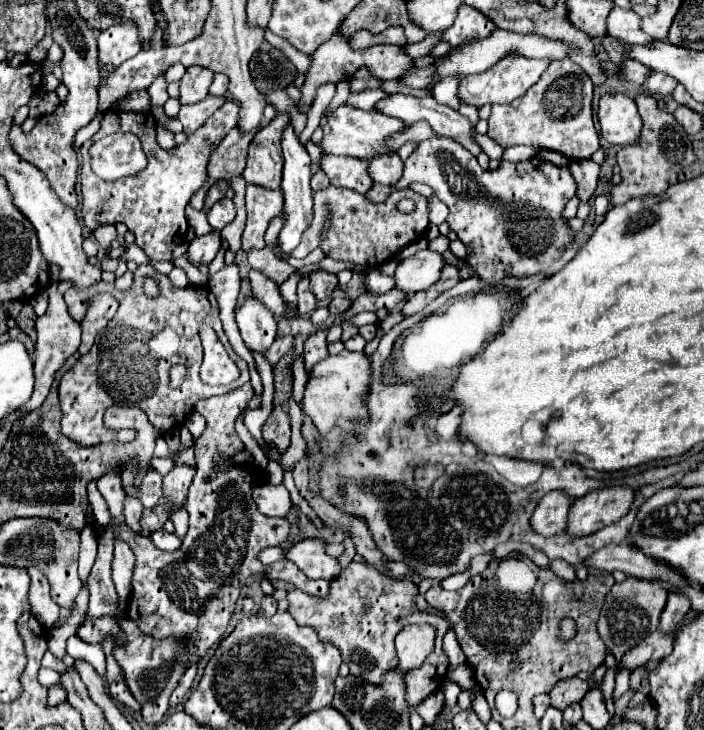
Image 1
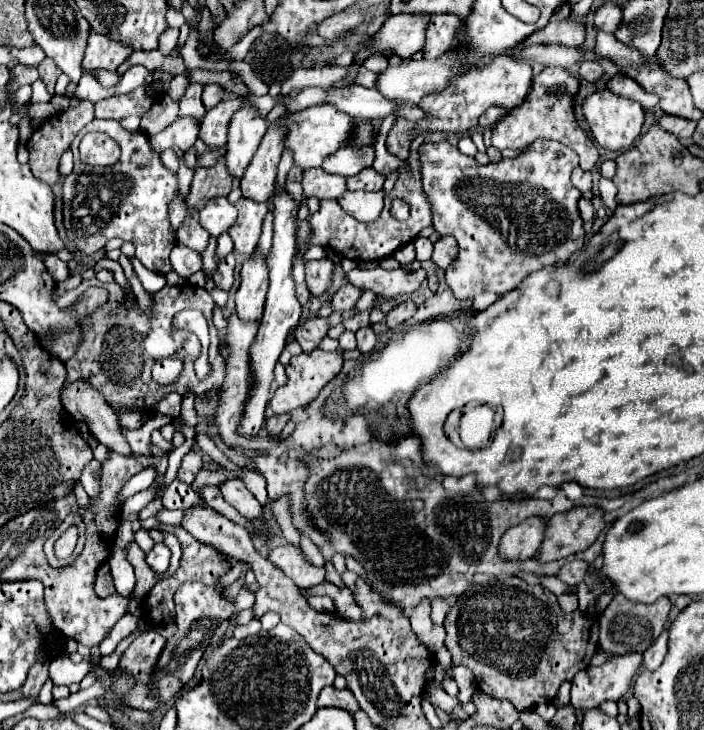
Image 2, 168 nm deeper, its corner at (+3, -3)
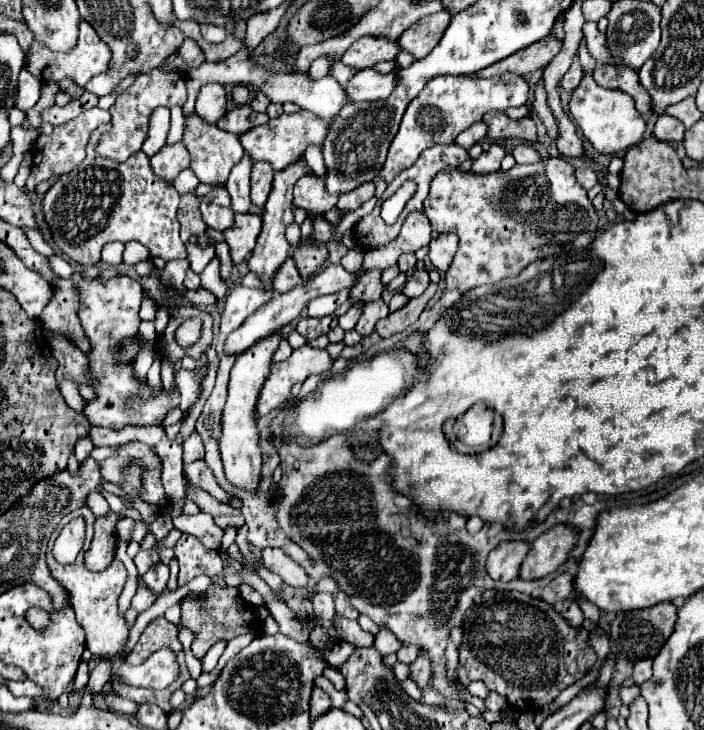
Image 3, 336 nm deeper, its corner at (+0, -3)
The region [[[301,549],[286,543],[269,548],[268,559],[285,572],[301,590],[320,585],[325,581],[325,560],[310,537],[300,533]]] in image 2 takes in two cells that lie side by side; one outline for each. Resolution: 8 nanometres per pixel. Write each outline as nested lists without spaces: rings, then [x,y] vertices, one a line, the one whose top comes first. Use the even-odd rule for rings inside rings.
[[[300,533],[300,545],[301,545],[301,551],[304,552],[306,555],[306,558],[317,567],[324,566],[325,560],[322,556],[321,552],[319,551],[319,548],[310,540],[310,537]]]
[[[289,543],[277,548],[271,546],[268,559],[282,572],[285,572],[301,590],[309,591],[310,588],[325,581],[324,566],[321,568],[314,566],[301,549],[295,548]]]

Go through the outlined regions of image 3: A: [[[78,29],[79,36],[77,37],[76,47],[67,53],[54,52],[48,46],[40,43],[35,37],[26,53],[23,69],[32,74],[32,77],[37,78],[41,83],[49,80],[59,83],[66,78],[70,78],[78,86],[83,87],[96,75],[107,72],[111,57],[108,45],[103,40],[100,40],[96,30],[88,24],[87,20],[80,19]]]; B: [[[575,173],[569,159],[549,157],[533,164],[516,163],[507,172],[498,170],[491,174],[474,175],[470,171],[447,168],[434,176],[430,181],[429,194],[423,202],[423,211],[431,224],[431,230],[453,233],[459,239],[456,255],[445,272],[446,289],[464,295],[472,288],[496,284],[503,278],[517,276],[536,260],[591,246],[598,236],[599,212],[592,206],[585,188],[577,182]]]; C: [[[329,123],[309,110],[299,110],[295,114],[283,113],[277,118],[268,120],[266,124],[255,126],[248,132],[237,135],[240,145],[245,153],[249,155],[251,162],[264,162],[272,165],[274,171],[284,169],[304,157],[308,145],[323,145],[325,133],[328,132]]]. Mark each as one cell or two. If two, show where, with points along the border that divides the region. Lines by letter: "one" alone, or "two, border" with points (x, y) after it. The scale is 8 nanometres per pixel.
A: one
B: one
C: one

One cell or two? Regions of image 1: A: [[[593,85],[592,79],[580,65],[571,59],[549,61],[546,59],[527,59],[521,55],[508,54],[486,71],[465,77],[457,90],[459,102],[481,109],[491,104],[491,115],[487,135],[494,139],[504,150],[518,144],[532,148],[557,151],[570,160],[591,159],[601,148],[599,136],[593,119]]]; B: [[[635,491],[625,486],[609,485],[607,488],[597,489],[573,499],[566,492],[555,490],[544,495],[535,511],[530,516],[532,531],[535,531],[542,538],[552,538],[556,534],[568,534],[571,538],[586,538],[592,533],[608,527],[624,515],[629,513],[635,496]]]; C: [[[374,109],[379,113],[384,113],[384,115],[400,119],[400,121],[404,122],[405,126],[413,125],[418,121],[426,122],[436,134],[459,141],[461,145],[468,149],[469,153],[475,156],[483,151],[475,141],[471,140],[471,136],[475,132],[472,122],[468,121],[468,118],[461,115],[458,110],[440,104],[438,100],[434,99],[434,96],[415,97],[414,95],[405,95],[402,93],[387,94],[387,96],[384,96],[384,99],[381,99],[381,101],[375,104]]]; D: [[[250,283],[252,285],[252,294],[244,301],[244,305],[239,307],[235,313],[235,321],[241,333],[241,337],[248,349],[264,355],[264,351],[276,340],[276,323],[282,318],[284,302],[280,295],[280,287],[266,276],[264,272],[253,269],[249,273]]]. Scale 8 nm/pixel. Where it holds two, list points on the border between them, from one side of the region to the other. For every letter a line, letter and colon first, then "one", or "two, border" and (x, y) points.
A: two, border (550, 61), (537, 80), (521, 96), (505, 104), (491, 104)
B: two, border (573, 500), (567, 510), (564, 532)
C: one
D: two, border (253, 295), (266, 307), (277, 319)

